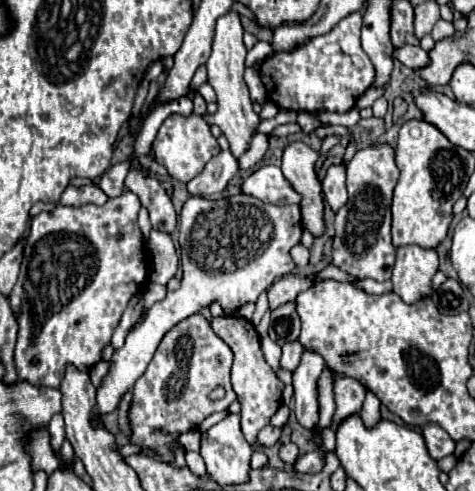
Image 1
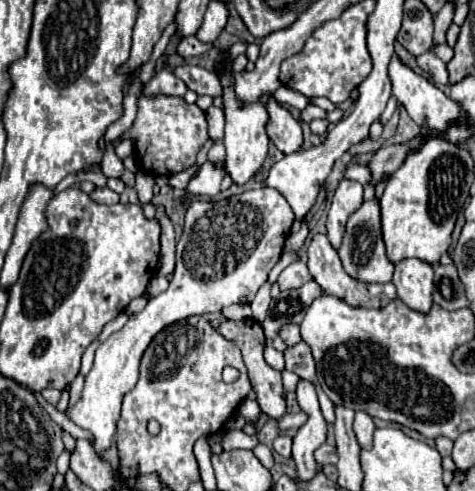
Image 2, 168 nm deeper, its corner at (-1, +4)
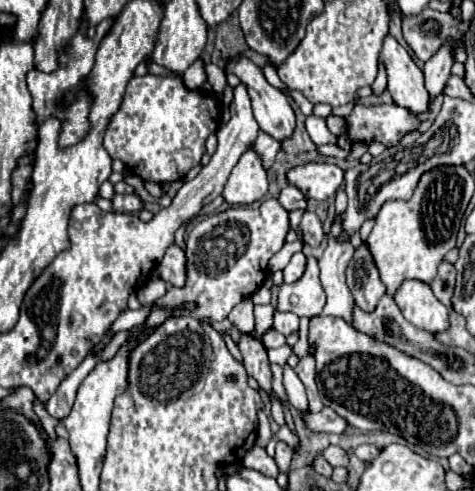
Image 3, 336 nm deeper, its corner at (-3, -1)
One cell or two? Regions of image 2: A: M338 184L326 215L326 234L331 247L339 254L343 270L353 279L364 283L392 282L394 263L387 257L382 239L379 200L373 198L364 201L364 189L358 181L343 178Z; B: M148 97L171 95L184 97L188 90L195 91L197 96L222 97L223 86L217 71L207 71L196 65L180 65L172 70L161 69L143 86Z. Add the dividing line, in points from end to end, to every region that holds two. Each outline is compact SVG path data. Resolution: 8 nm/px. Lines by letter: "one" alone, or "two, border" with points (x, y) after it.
A: two, border (364, 201), (348, 217), (342, 241), (337, 251)
B: two, border (172, 70), (180, 79), (188, 89)

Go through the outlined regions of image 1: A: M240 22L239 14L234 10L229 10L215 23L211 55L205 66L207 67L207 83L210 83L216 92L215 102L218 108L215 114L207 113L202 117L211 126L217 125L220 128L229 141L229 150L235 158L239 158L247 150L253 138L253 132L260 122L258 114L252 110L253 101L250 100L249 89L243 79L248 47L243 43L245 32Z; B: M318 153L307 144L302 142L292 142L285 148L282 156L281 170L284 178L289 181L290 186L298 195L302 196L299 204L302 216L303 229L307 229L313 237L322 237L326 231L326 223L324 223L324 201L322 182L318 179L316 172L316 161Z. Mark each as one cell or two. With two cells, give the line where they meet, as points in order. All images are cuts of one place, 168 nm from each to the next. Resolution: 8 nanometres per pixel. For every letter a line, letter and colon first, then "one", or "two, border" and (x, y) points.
A: one
B: one

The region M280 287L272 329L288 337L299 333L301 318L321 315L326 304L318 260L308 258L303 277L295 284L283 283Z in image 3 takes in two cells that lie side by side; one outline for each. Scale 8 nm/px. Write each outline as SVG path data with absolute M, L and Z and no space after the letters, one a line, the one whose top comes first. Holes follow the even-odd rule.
M307 259L306 270L297 283L283 283L280 287L276 312L291 312L300 319L321 315L326 304L326 295L320 282L317 259Z
M276 312L272 329L286 337L299 333L300 318L291 312Z

